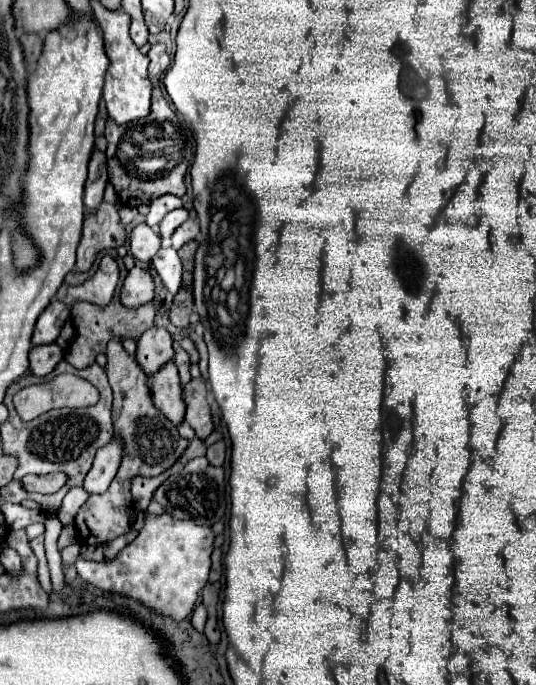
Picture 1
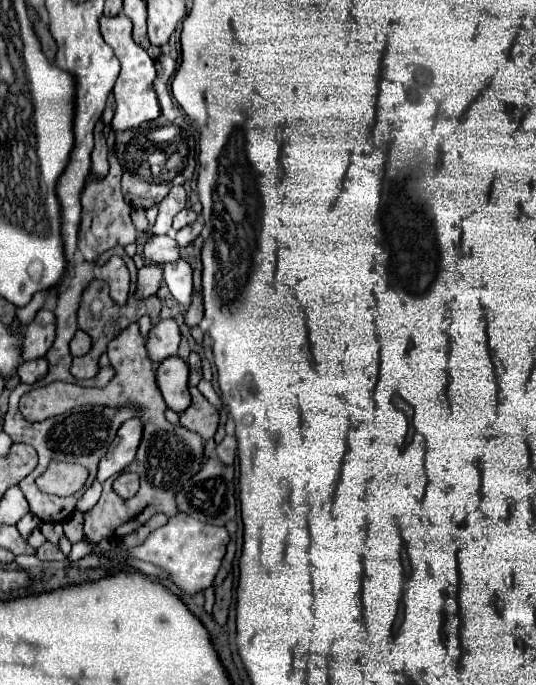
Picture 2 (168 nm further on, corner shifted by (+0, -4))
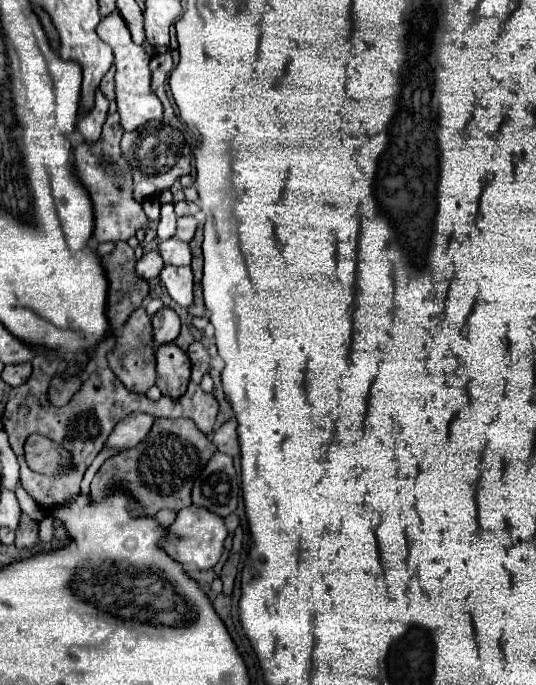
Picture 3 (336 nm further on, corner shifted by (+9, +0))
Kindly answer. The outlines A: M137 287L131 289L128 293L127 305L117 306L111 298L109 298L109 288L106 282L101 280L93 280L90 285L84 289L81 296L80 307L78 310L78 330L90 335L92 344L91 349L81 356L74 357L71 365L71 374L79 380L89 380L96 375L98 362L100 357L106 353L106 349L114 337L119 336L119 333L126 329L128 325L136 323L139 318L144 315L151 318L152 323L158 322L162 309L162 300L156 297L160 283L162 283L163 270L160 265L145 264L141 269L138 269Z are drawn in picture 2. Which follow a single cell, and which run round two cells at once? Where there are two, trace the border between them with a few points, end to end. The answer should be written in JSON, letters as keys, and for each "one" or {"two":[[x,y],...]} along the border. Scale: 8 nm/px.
{"A":{"two":[[134,290],[133,294],[139,299],[155,296]]}}

